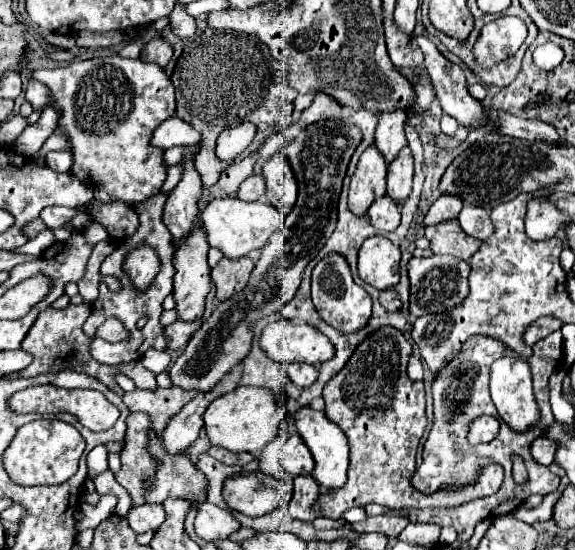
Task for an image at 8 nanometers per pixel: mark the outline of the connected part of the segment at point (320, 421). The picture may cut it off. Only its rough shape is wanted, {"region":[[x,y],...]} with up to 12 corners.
{"region":[[311,406],[295,412],[295,428],[313,454],[311,474],[323,490],[347,478],[343,430]]}

